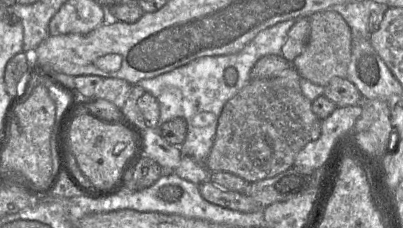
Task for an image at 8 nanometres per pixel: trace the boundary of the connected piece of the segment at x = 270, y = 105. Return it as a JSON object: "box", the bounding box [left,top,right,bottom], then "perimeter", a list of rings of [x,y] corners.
{"box":[204,65,322,183],"perimeter":[[[292,65],[292,67],[281,72],[274,78],[262,78],[262,79],[250,80],[250,82],[245,87],[243,87],[234,97],[229,99],[225,103],[219,116],[215,140],[211,148],[211,151],[205,160],[204,166],[211,172],[223,171],[232,173],[234,175],[243,178],[249,183],[253,183],[267,178],[272,178],[293,167],[297,154],[308,143],[310,143],[311,141],[315,141],[320,137],[321,123],[322,123],[322,120],[312,110],[312,101],[306,98],[302,92],[300,86],[300,78],[301,76]]]}

